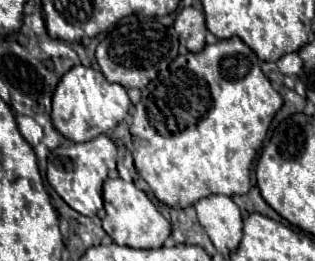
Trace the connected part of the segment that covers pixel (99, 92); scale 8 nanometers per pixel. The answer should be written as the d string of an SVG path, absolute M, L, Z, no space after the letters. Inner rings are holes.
M84 65L72 67L58 83L52 97L52 123L70 141L90 141L100 134L108 134L128 115L130 99L122 85L106 81L106 77Z

